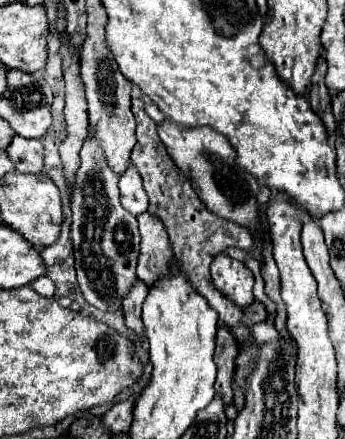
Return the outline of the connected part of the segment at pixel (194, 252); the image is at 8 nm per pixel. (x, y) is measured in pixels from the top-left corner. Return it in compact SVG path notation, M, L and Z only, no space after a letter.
M132 98L132 112L136 118L136 146L132 150L132 162L136 164L142 180L144 180L144 190L150 198L150 214L160 216L160 220L164 222L174 254L182 260L182 270L188 274L192 286L208 300L208 304L220 314L220 324L226 326L236 340L246 340L238 350L236 356L236 384L240 386L242 392L246 392L248 388L248 380L252 370L256 368L258 360L260 360L260 352L262 346L260 342L254 342L252 338L252 326L244 324L244 308L240 308L238 304L234 304L232 300L224 298L224 294L220 290L216 290L216 286L212 284L210 278L210 262L212 258L226 250L229 247L238 247L243 250L249 250L254 246L254 240L250 236L250 232L234 222L224 222L222 218L216 218L216 214L212 214L204 202L198 198L198 194L192 188L192 182L184 176L184 172L180 168L176 168L174 160L168 158L166 146L160 142L158 138L158 126L156 122L146 114L144 110L144 102L140 98Z

